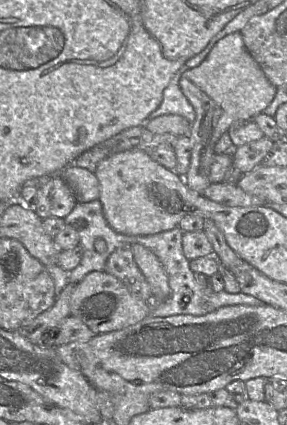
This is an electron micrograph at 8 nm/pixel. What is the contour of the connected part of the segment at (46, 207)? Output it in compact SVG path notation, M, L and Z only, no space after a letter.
M59 173L39 183L34 211L42 220L48 217L64 219L76 203L76 197Z

